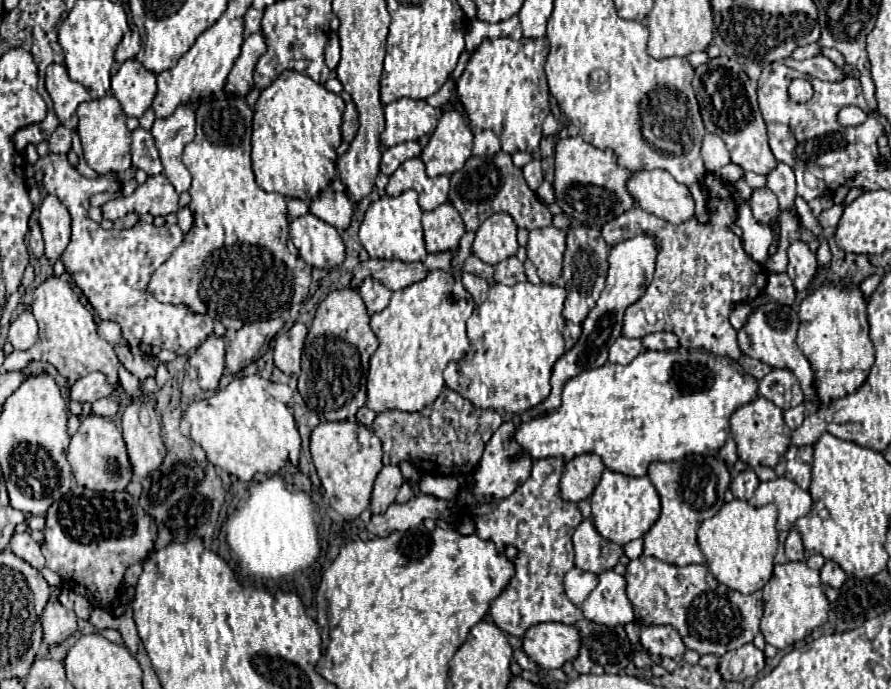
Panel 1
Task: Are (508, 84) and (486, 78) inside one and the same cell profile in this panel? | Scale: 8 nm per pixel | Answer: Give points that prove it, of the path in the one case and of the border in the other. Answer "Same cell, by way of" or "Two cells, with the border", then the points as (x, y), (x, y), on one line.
Same cell, by way of (498, 76)

